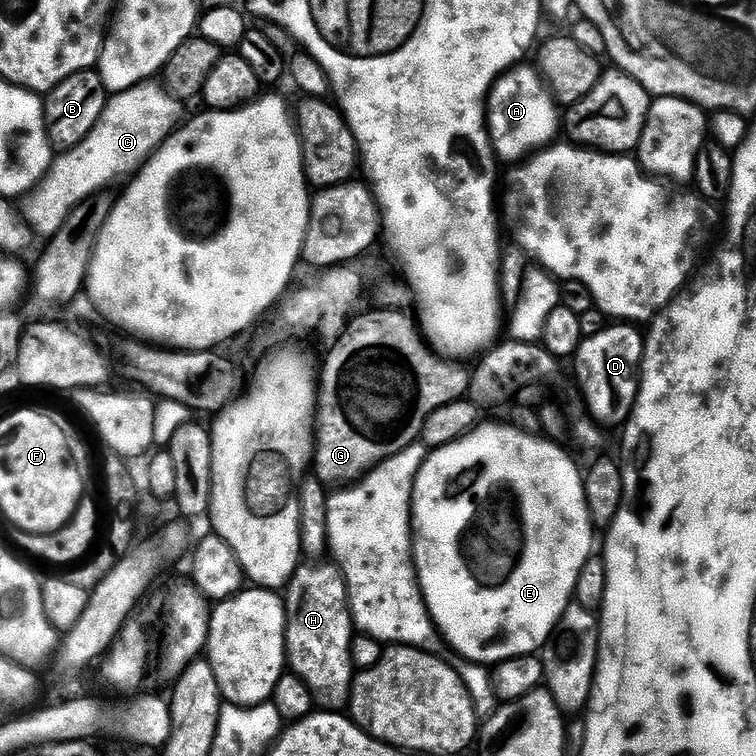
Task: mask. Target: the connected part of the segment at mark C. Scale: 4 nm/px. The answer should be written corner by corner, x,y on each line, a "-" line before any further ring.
154,83
136,84
125,92
115,93
102,110
102,118
98,118
94,130
90,130
90,134
86,134
86,138
78,142
78,146
61,151
53,159
52,166
44,179
23,201
25,204
24,208
22,207
22,215
35,233
40,235
41,232
44,238
52,237
66,222
68,215
84,200
91,200
97,194
103,193
100,191
110,187
115,180
127,181
135,176
147,164
148,159
156,153
157,148
161,148
164,141
176,131
178,127
176,119
180,116
181,105
168,92
165,92
159,83

